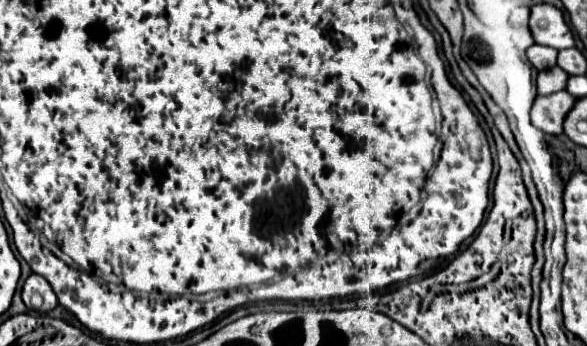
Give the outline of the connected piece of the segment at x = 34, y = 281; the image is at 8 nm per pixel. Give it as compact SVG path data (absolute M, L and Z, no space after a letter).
M32 273L26 279L26 283L22 287L22 299L28 309L40 311L40 313L48 313L58 305L58 299L56 299L50 283L42 275L36 275L36 273Z

